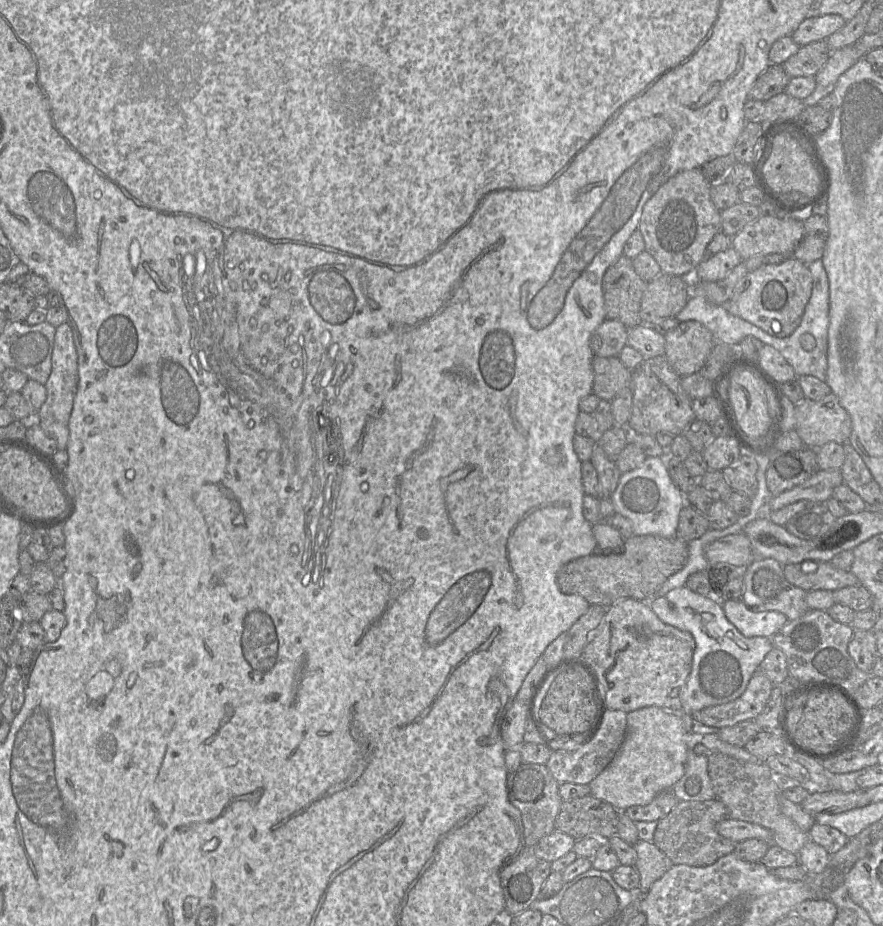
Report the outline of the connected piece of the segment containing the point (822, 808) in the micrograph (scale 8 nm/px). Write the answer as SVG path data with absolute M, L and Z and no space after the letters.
M865 790L841 792L816 791L801 803L802 809L811 814L838 814L867 805Z

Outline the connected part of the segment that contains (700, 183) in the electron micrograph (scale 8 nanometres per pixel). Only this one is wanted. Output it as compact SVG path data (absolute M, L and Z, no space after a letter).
M701 168L683 170L668 179L644 205L638 225L645 251L658 263L662 274L692 275L707 257L707 246L722 231L720 211L710 198L711 184Z

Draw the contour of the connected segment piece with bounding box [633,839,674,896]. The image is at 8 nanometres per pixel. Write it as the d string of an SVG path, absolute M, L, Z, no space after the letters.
M639 839L633 846L637 853L634 867L640 875L639 893L641 896L644 896L651 885L660 879L674 864L653 842Z

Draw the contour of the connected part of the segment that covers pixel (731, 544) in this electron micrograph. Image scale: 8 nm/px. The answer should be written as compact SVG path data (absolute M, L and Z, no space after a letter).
M743 532L713 541L706 547L705 557L709 564L736 567L746 567L755 559L750 540Z

